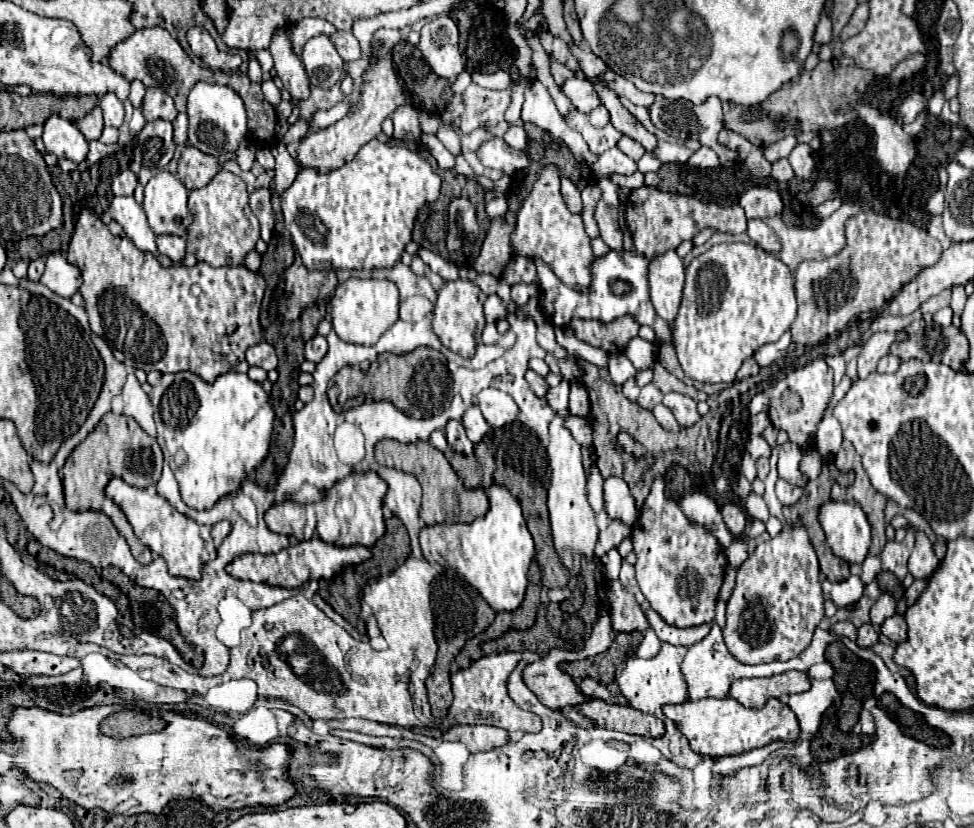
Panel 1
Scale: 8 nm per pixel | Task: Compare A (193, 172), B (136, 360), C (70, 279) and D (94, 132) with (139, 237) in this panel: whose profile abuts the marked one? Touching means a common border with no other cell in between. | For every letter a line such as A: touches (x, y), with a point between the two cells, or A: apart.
A: apart
B: touches (140, 249)
C: apart
D: apart

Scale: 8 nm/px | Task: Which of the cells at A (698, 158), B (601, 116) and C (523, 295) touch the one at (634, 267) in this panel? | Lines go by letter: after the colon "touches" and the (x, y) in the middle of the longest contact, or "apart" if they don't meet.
A: apart
B: apart
C: touches (539, 289)

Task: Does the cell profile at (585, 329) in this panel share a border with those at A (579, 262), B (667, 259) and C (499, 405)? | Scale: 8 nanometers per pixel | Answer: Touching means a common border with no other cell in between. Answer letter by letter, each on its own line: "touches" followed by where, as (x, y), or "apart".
A: apart
B: apart
C: apart

